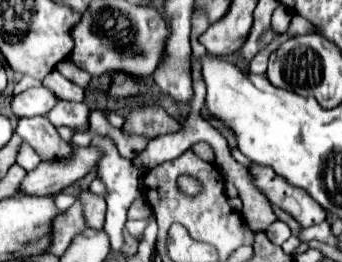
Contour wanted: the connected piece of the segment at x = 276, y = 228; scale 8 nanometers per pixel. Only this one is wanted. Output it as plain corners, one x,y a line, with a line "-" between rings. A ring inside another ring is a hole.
277,220
277,222
273,222
273,224
265,230
265,234
267,234
267,238
269,238
273,244
281,246
281,244
291,236
291,230
289,230
289,226
287,226
285,222

